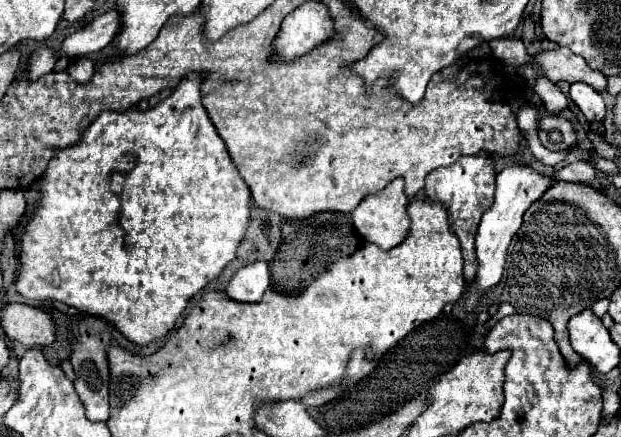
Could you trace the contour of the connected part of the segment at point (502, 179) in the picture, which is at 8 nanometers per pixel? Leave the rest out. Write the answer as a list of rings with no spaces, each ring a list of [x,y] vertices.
[[[511,165],[505,167],[499,175],[497,175],[497,189],[495,189],[495,201],[493,205],[483,213],[477,235],[475,235],[475,257],[477,257],[477,271],[475,277],[465,283],[467,289],[461,295],[463,307],[467,313],[473,313],[481,301],[481,297],[485,295],[487,289],[491,289],[493,285],[497,285],[503,277],[503,267],[505,267],[505,259],[507,259],[507,247],[513,239],[513,235],[519,231],[521,223],[523,223],[523,213],[531,207],[531,203],[535,203],[549,187],[551,179],[539,175],[535,169],[525,167],[525,165]]]

